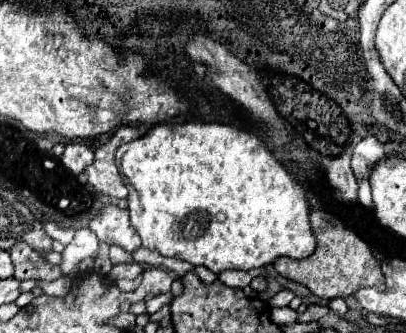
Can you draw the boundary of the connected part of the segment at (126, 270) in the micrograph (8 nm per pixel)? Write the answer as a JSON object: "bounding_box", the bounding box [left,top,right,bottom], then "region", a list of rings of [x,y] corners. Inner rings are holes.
{"bounding_box":[107,263,143,279],"region":[[[125,263],[125,265],[115,265],[107,277],[109,279],[137,279],[141,273],[143,273],[143,267],[139,263]]]}

